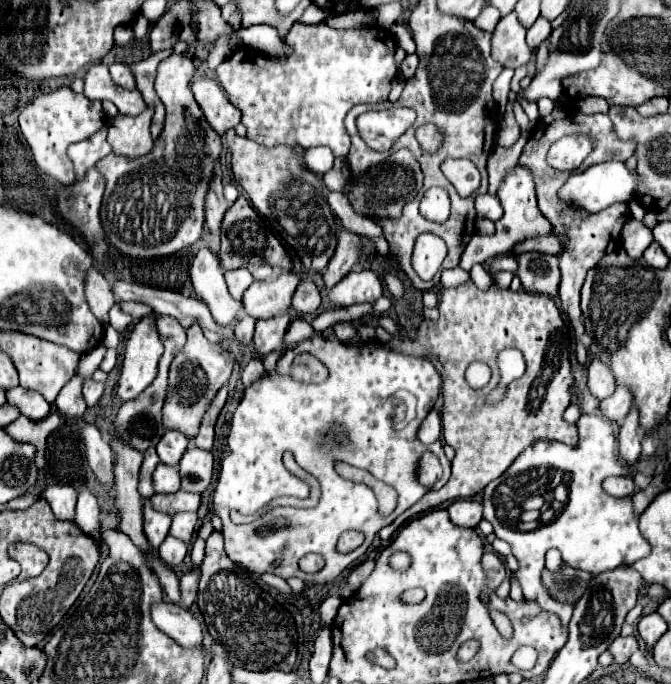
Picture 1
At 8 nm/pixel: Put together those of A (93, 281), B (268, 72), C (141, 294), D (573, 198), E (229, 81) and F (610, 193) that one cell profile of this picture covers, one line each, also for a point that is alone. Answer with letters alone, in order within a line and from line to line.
A
B E
C
D F

